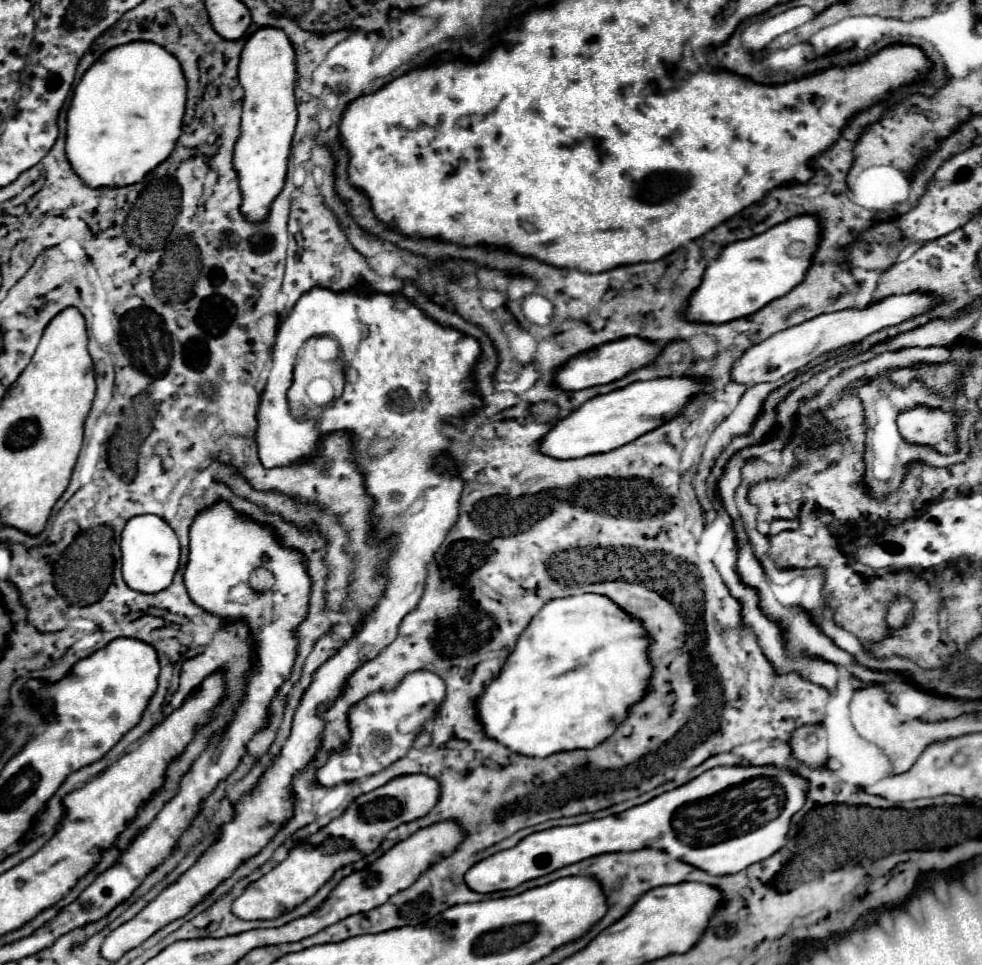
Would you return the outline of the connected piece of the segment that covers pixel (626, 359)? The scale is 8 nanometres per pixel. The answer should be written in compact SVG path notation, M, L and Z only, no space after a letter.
M633 336L615 340L615 342L607 342L593 350L587 350L585 354L577 354L569 362L565 362L565 366L561 366L555 372L553 384L557 384L557 388L561 388L565 392L571 392L571 390L575 392L575 390L583 390L583 388L591 388L591 386L599 386L599 384L609 384L613 380L623 378L631 370L647 366L659 354L659 350L661 348L657 344L641 340L641 338L633 338Z

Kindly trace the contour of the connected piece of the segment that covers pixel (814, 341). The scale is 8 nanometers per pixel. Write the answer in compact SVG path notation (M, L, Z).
M913 292L913 294L901 294L901 296L889 296L883 298L881 302L869 304L861 310L841 310L841 312L833 312L833 314L821 314L817 318L811 318L803 324L797 324L793 328L781 330L773 336L769 336L767 340L751 346L749 350L745 350L733 364L731 368L731 380L739 382L739 384L759 384L759 382L775 382L783 376L787 376L789 372L801 370L803 366L807 366L813 358L829 352L829 350L837 350L841 346L847 344L855 344L859 340L863 340L865 336L899 324L915 314L925 312L927 308L933 306L933 296L923 294L923 292Z

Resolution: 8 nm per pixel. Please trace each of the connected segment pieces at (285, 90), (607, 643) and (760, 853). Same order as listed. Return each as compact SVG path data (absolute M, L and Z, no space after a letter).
M261 28L243 48L239 64L239 84L245 90L241 134L233 148L233 168L239 178L241 214L247 222L263 222L271 204L285 186L291 138L297 122L295 108L295 54L283 30Z
M581 594L547 602L521 632L503 668L473 704L485 736L517 754L537 758L563 750L595 748L627 718L629 706L645 696L651 678L647 646L649 640L643 624L605 596Z
M775 766L713 768L621 814L529 834L517 846L473 864L465 874L465 882L473 892L511 890L527 880L591 856L641 848L665 850L671 858L689 862L713 876L737 874L769 858L787 842L791 816L801 810L805 796L807 782Z

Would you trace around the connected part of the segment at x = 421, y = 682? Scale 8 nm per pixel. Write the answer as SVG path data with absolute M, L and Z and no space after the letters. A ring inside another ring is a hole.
M415 670L415 672L405 674L405 678L393 690L377 690L377 692L367 694L361 702L351 706L347 714L351 736L345 744L345 750L361 756L363 760L361 768L347 770L343 766L343 750L341 752L333 750L325 766L315 770L315 782L325 788L337 786L343 782L357 782L363 776L367 778L371 774L377 774L389 764L393 764L395 760L403 758L409 752L415 736L421 732L423 724L433 718L443 698L445 698L445 682L437 674L427 672L427 670Z

